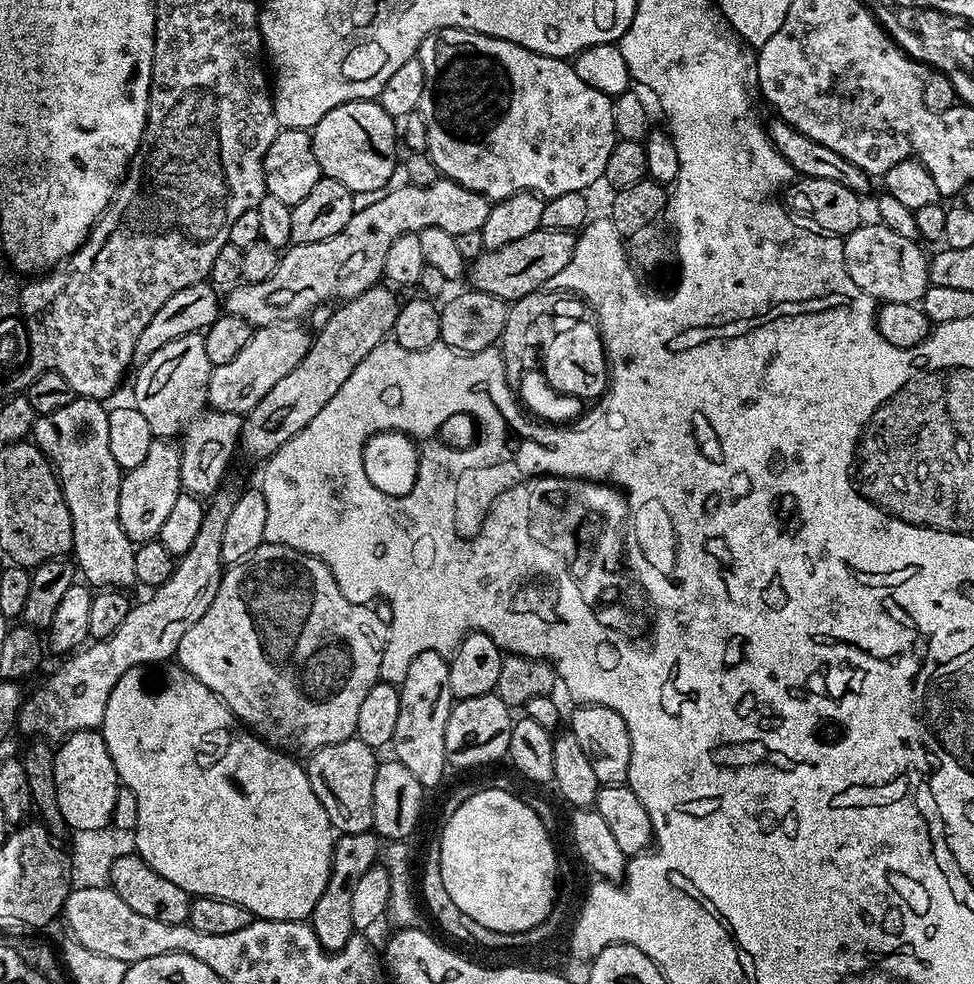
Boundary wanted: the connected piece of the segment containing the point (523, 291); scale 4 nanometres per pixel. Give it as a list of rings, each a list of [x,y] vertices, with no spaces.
[[[540,227],[534,234],[526,234],[507,246],[489,248],[471,261],[471,287],[478,292],[494,294],[499,300],[511,302],[526,298],[526,294],[547,289],[554,274],[558,274],[570,262],[576,249],[576,232],[550,230]]]

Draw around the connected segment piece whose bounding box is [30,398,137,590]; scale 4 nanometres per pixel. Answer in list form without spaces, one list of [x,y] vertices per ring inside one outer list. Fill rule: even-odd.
[[[73,398],[66,406],[62,406],[62,410],[54,410],[53,412],[45,412],[37,415],[34,426],[30,433],[31,439],[37,448],[43,452],[44,457],[50,461],[56,479],[60,481],[60,489],[64,495],[66,506],[70,510],[70,522],[72,523],[72,550],[71,555],[74,557],[75,567],[78,569],[79,575],[82,577],[83,583],[92,590],[103,590],[106,588],[118,588],[121,590],[131,589],[131,584],[137,583],[134,574],[134,554],[136,553],[136,545],[132,539],[126,534],[126,530],[122,530],[122,522],[118,518],[118,498],[120,497],[120,477],[122,470],[118,466],[118,462],[114,462],[114,454],[110,454],[110,422],[108,421],[109,409],[105,407],[99,400],[89,400],[87,398]]]

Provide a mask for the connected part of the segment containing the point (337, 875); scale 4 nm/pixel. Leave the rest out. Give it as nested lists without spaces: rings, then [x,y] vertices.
[[[375,831],[362,834],[340,834],[335,837],[332,845],[330,878],[326,884],[326,890],[322,890],[322,898],[318,898],[318,902],[314,902],[314,910],[310,917],[310,923],[318,942],[330,952],[337,952],[339,948],[344,948],[346,942],[350,942],[350,938],[357,935],[358,929],[354,926],[354,913],[350,911],[350,898],[354,894],[354,886],[358,882],[358,878],[363,878],[366,870],[370,870],[373,864],[377,863],[376,851],[379,850],[380,844],[382,845],[381,837],[377,836]]]

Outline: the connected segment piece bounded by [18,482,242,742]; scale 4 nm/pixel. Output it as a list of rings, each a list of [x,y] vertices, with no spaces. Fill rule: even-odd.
[[[221,484],[205,507],[202,526],[190,550],[177,559],[174,574],[170,574],[168,581],[155,589],[149,600],[133,603],[114,634],[105,640],[89,643],[86,650],[69,655],[65,659],[68,661],[53,676],[46,677],[33,692],[25,695],[18,721],[19,731],[32,736],[28,738],[59,742],[75,732],[99,729],[104,722],[110,690],[114,690],[118,678],[122,678],[126,670],[160,666],[175,657],[178,642],[182,642],[186,630],[190,630],[190,626],[210,610],[210,602],[214,602],[214,594],[218,594],[218,586],[226,571],[222,562],[222,534],[241,491],[241,485]]]

